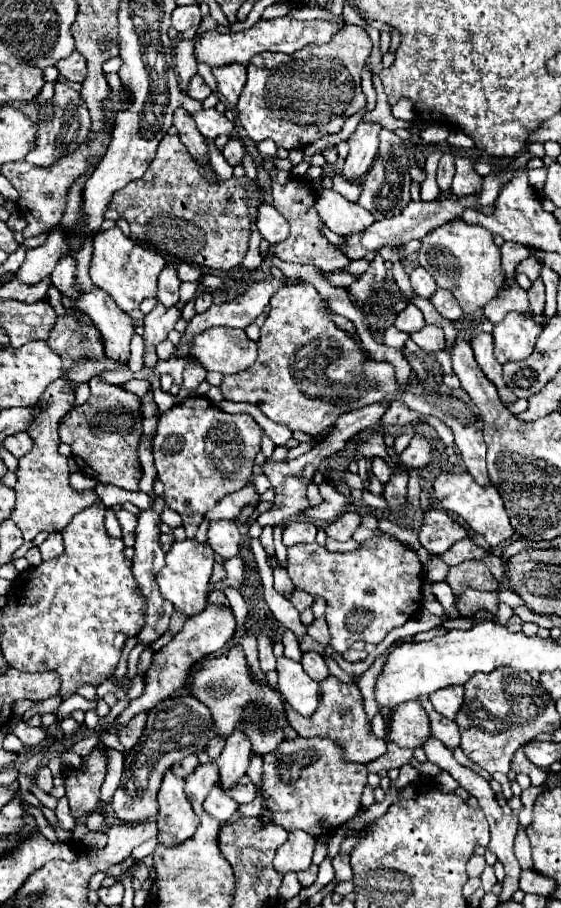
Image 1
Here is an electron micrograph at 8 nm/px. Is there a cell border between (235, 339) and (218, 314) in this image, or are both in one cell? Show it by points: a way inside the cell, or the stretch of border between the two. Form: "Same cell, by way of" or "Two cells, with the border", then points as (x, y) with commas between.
Two cells, with the border (189, 356), (189, 344), (191, 344), (193, 336), (206, 329), (224, 326), (244, 330)

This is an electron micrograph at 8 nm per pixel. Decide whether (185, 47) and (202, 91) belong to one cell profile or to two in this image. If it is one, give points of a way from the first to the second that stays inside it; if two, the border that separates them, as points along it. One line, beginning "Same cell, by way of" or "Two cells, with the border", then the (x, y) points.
Two cells, with the border (186, 93), (186, 91), (188, 91), (188, 83), (190, 82), (190, 79), (192, 79), (192, 77), (195, 74), (197, 74)

